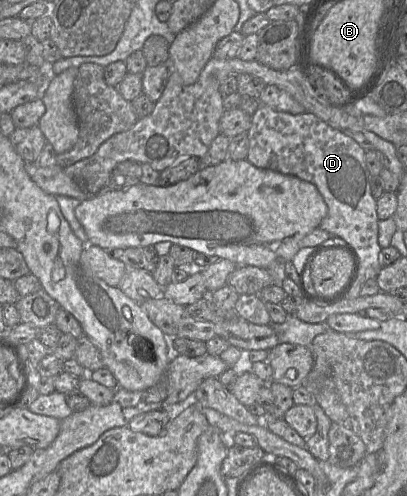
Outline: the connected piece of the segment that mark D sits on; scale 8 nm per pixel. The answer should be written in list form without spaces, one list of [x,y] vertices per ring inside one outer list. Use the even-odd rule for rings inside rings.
[[[261,105],[252,115],[252,125],[247,133],[249,137],[247,160],[258,168],[294,175],[313,183],[328,207],[327,216],[319,228],[338,236],[340,241],[352,247],[360,258],[360,269],[365,271],[367,279],[376,278],[382,268],[379,263],[379,253],[382,248],[378,243],[377,200],[371,192],[371,174],[366,166],[364,148],[353,138],[329,126],[312,113],[291,114],[274,110],[266,105]]]

